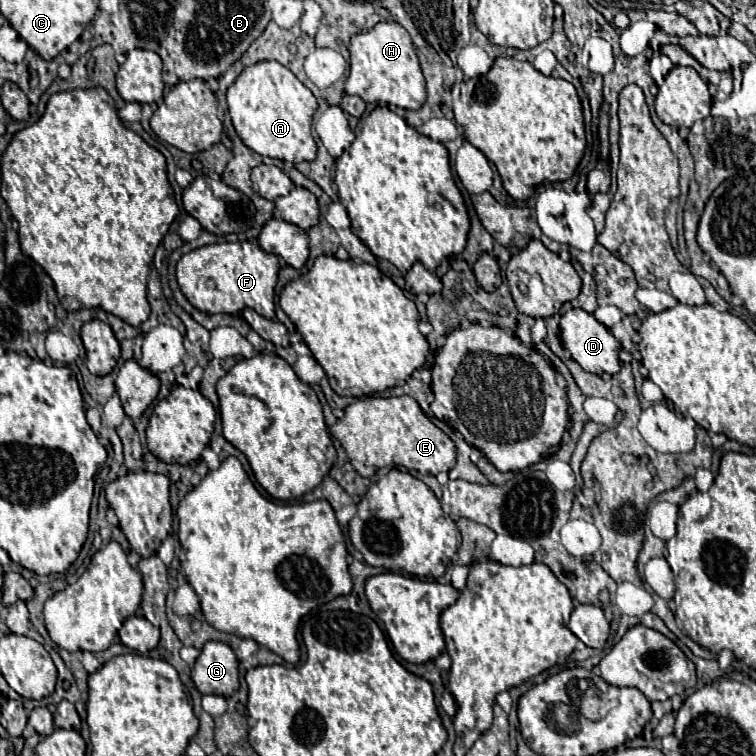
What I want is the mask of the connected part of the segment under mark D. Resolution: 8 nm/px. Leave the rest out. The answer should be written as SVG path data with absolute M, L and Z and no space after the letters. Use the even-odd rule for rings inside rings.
M570 309L562 315L560 319L560 339L564 349L572 355L574 361L580 363L582 369L596 373L596 375L614 375L620 371L620 343L618 339L610 333L608 327L596 321L592 313L586 313L584 309Z

